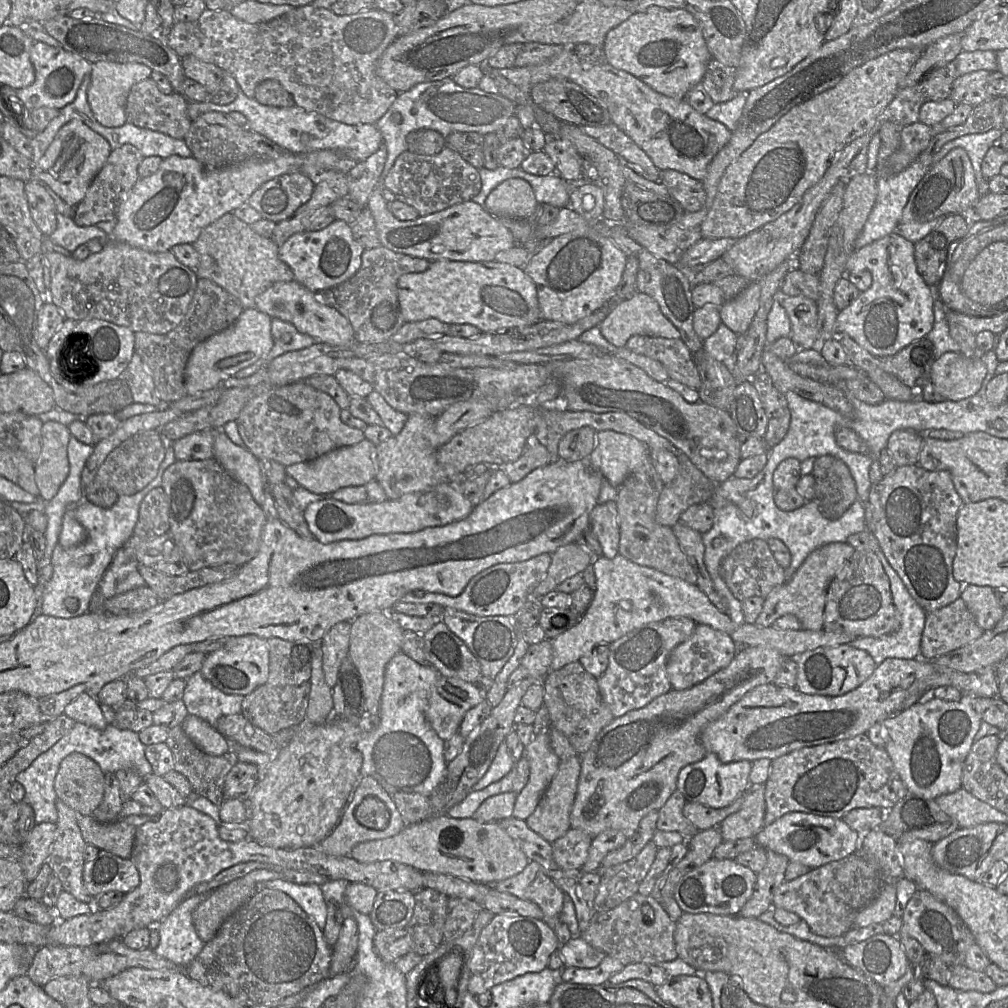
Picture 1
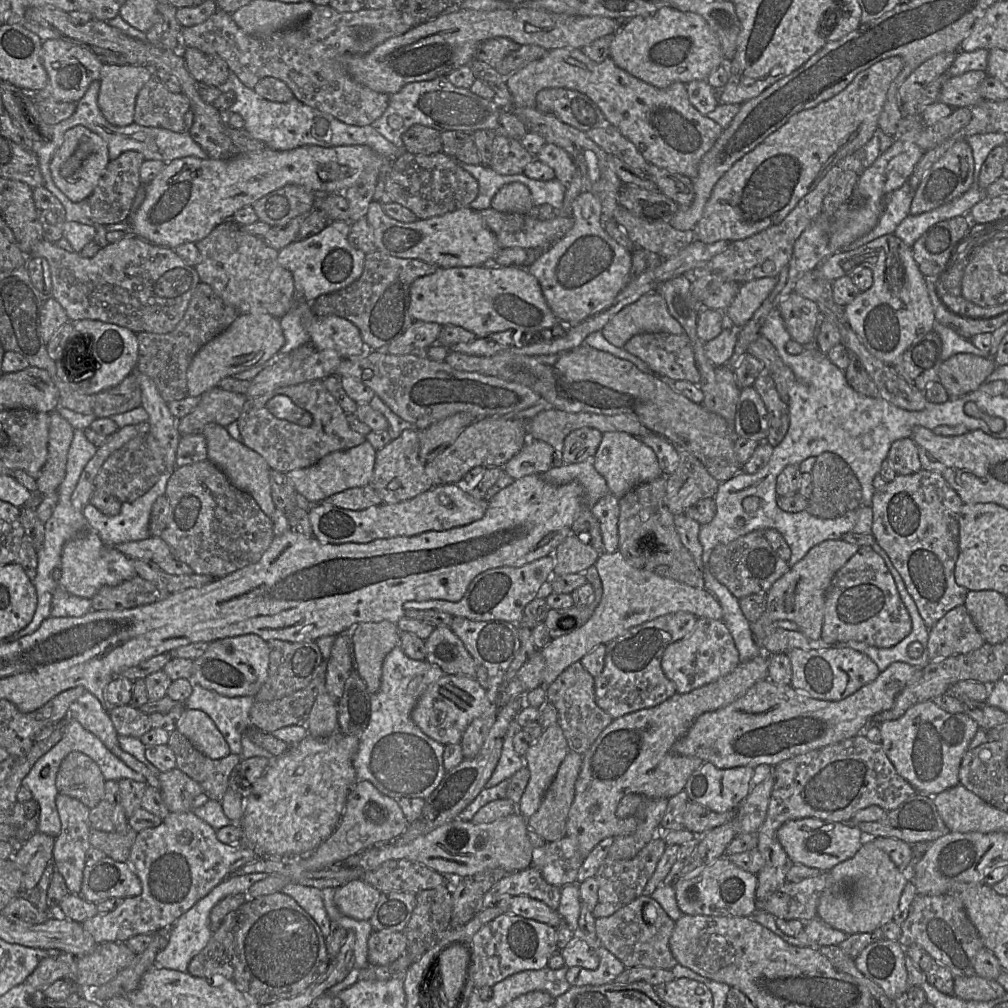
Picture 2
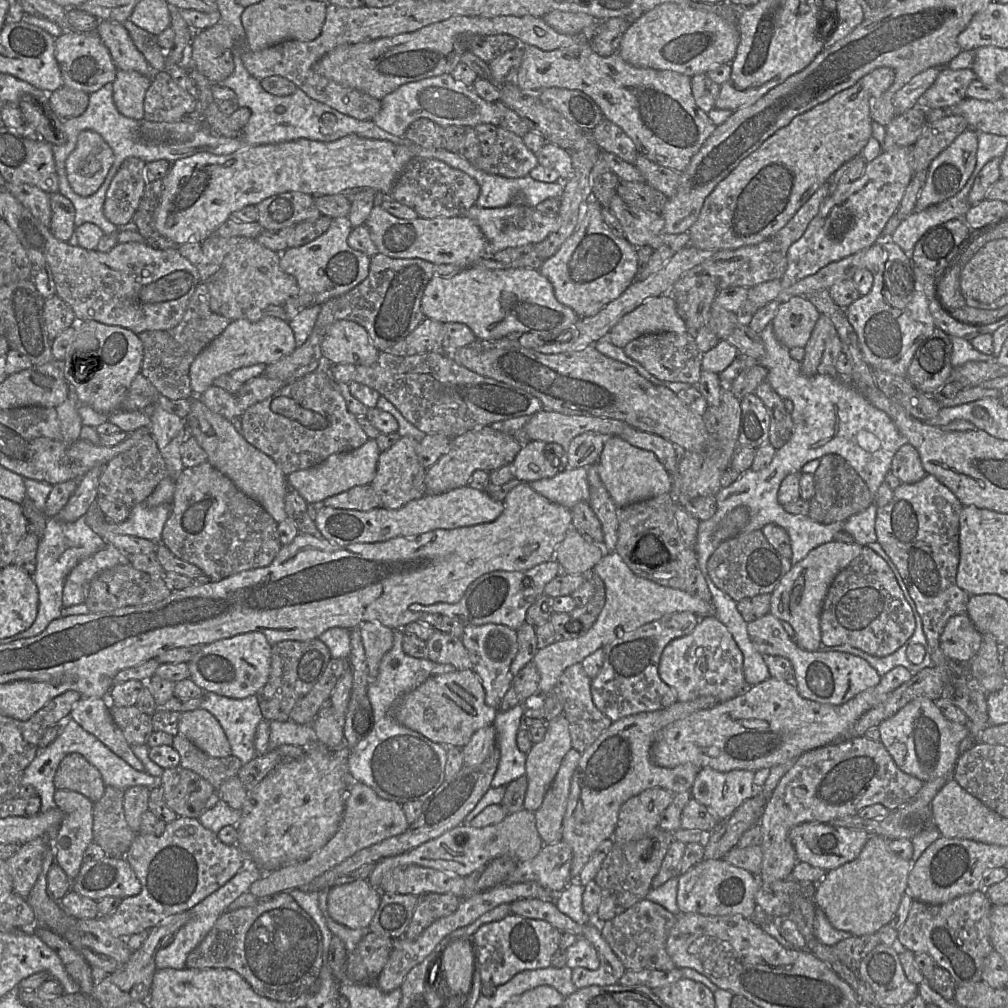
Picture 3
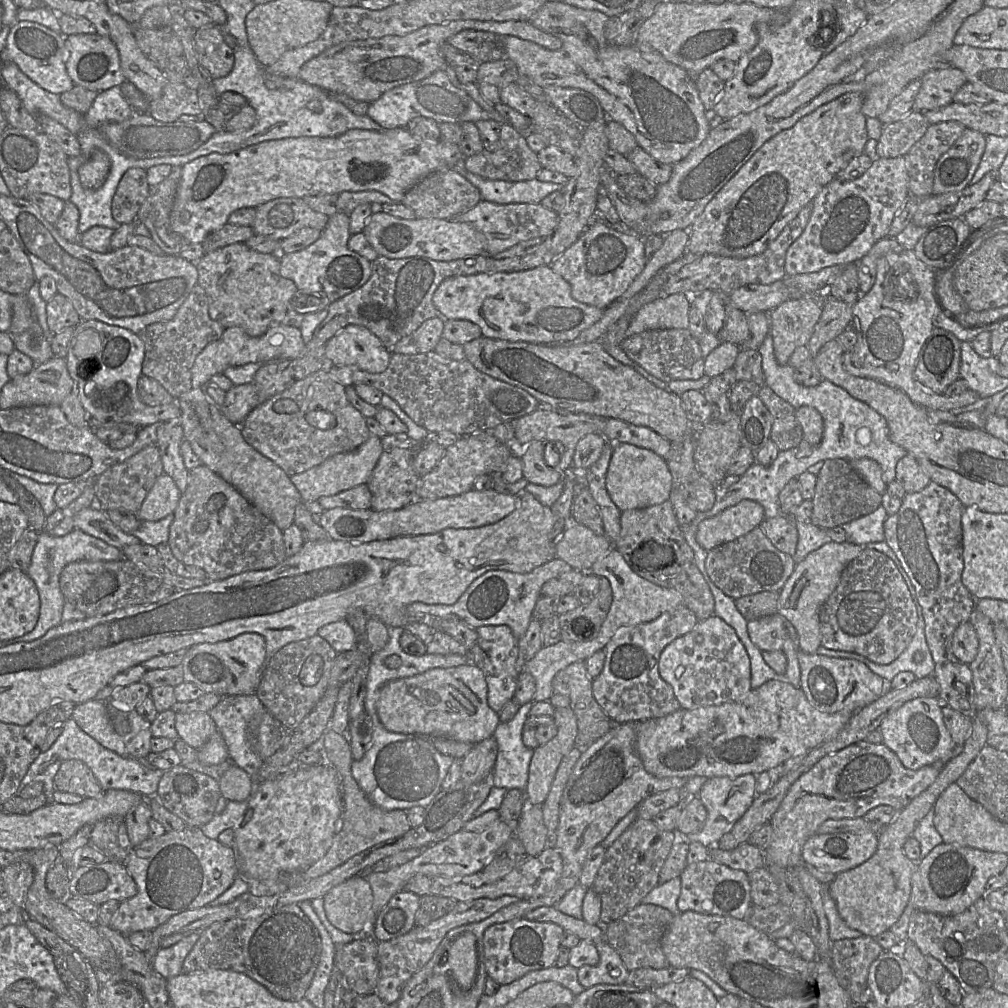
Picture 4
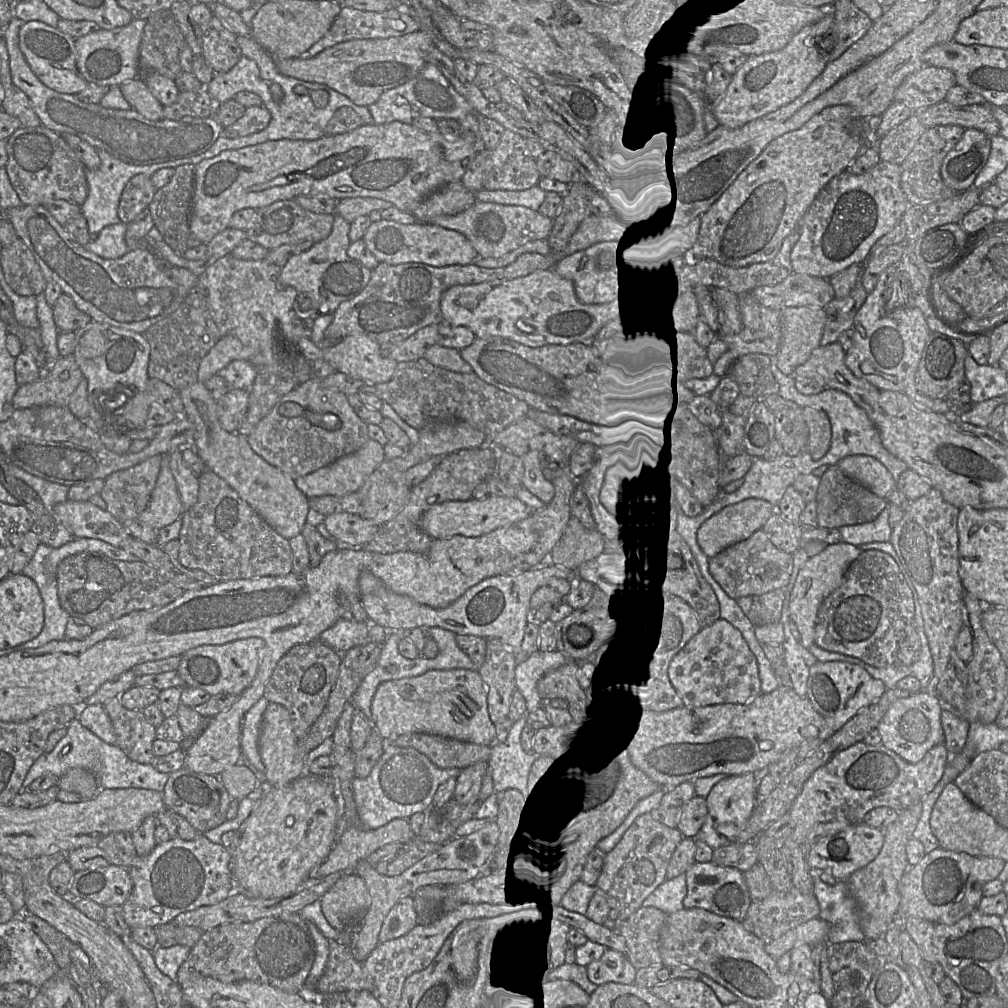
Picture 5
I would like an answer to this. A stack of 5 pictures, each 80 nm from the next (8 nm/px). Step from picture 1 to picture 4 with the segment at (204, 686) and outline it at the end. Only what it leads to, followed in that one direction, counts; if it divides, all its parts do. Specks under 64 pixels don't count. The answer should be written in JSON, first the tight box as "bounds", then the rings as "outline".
{"bounds":[209,693,266,781],"outline":[[[256,693],[250,695],[222,696],[220,702],[209,712],[228,748],[229,760],[245,770],[256,781],[263,760],[254,750],[254,735],[266,709]]]}

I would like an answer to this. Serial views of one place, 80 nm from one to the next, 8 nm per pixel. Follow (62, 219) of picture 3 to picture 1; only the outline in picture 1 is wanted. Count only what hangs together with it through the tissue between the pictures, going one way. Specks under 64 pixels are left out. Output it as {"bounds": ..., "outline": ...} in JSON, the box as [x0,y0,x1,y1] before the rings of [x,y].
{"bounds":[25,181,57,237],"outline":[[[38,181],[25,183],[25,194],[32,218],[42,234],[48,237],[57,226],[56,206],[44,185]]]}

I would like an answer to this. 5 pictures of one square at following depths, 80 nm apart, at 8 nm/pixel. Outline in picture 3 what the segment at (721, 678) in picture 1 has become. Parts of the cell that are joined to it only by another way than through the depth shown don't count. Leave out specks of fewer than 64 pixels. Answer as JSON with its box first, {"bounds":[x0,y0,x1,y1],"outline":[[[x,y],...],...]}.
{"bounds":[562,696,718,881],"outline":[[[702,696],[685,702],[678,700],[661,710],[626,716],[612,722],[581,754],[571,779],[562,826],[562,839],[572,849],[572,881],[577,880],[597,847],[605,840],[612,839],[619,810],[628,799],[652,788],[662,788],[674,794],[690,792],[700,767],[691,763],[673,768],[658,766],[651,759],[651,749],[663,728],[693,712],[711,708],[718,703],[713,696]]]}

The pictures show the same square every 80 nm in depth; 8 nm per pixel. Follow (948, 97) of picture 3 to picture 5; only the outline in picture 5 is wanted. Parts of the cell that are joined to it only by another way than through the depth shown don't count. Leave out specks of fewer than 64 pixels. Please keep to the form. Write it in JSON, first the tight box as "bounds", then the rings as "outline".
{"bounds":[893,65,955,113],"outline":[[[924,65],[903,80],[893,101],[904,103],[913,113],[919,112],[945,101],[948,90],[955,85],[955,75],[949,69]]]}

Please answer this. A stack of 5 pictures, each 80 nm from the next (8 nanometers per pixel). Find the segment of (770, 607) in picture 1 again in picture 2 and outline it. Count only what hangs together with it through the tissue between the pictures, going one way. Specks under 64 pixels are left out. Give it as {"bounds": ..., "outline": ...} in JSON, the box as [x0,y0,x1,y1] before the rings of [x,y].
{"bounds":[764,539,859,640],"outline":[[[842,539],[827,540],[813,547],[805,557],[790,567],[766,593],[767,605],[764,616],[772,623],[781,620],[795,622],[799,631],[811,640],[821,638],[824,622],[825,599],[831,581],[837,572],[854,556],[859,546]]]}

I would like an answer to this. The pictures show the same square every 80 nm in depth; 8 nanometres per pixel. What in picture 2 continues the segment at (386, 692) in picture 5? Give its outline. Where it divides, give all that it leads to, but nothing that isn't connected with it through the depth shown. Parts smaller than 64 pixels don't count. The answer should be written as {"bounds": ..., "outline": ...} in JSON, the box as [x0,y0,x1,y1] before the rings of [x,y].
{"bounds":[411,675,492,745],"outline":[[[444,675],[421,695],[411,717],[414,723],[435,741],[443,745],[461,744],[467,726],[491,707],[492,703],[476,678]]]}

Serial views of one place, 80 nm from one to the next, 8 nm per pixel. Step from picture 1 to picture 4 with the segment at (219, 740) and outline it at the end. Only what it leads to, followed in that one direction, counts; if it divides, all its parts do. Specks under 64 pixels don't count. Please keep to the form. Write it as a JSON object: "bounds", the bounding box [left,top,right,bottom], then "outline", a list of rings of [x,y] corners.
{"bounds":[176,712,218,750],"outline":[[[207,712],[177,713],[176,730],[179,739],[196,750],[218,732],[215,721]]]}

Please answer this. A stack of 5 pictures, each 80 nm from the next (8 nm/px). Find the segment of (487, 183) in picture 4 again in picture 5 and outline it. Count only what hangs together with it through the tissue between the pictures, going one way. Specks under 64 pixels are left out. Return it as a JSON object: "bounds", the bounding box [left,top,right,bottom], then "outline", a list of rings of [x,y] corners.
{"bounds":[476,184,546,211],"outline":[[[538,184],[526,190],[480,190],[476,193],[477,201],[521,205],[537,211],[545,196],[546,191]]]}

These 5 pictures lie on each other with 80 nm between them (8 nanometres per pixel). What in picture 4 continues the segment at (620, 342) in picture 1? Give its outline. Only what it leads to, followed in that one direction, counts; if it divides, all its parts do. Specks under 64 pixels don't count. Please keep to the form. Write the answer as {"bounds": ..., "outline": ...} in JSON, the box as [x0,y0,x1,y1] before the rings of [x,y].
{"bounds":[626,293,691,336],"outline":[[[677,293],[641,307],[632,317],[626,336],[649,330],[688,329],[691,296]]]}

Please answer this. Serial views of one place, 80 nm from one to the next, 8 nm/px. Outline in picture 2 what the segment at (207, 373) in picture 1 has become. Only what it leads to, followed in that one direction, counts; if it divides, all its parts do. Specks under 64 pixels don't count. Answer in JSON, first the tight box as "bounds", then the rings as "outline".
{"bounds":[186,314,285,397],"outline":[[[240,314],[223,332],[202,346],[186,373],[188,396],[200,397],[225,377],[259,365],[267,365],[285,344],[280,320],[270,314]]]}

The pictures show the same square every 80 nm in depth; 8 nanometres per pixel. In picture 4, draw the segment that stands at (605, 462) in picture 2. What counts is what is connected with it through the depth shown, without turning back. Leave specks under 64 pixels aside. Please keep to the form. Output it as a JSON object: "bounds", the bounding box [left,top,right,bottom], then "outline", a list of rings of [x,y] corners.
{"bounds":[606,443,673,511],"outline":[[[615,443],[606,474],[606,489],[614,504],[625,511],[667,501],[670,499],[673,481],[665,459],[653,451],[628,443]]]}

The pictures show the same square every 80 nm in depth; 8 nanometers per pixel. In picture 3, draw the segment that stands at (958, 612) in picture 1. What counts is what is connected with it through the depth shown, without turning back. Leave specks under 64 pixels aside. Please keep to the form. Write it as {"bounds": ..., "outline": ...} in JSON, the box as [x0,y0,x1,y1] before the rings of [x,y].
{"bounds":[940,613,982,664],"outline":[[[967,613],[952,616],[940,636],[943,653],[960,664],[968,664],[978,653],[981,643],[982,635]]]}

